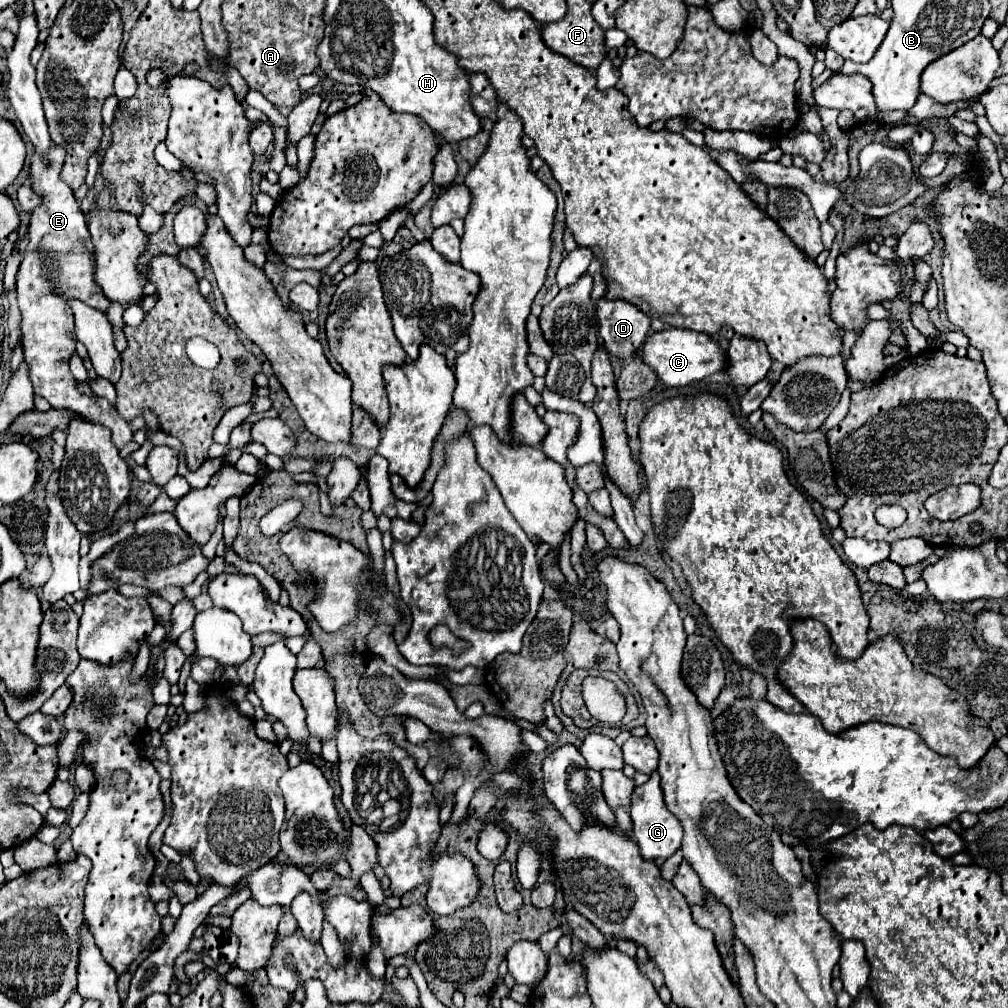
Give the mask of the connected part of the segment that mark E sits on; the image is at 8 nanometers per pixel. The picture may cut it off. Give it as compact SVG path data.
M52 144L48 158L50 164L44 164L40 156L32 156L30 180L32 188L36 188L36 192L42 196L42 204L32 212L28 228L30 240L16 274L18 308L22 314L24 334L22 350L28 364L28 376L34 384L36 396L46 398L54 408L72 408L72 412L80 412L92 424L94 420L100 420L102 426L112 430L114 442L118 444L118 448L122 448L134 438L130 424L106 398L100 398L96 394L82 394L76 388L76 378L70 372L70 358L76 352L76 346L70 346L70 334L74 336L74 344L78 342L78 338L74 334L74 312L68 302L76 298L100 312L108 312L110 300L104 296L102 288L94 280L94 246L86 226L86 216L80 210L72 188L68 188L68 184L60 180L64 148Z

